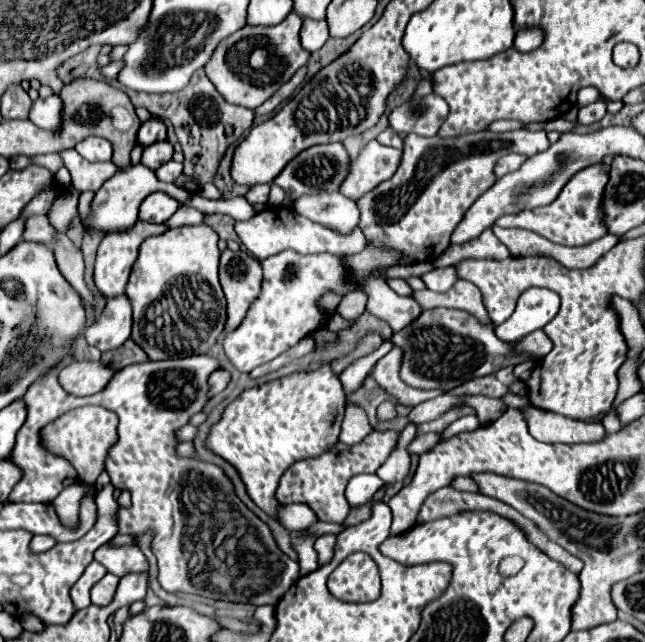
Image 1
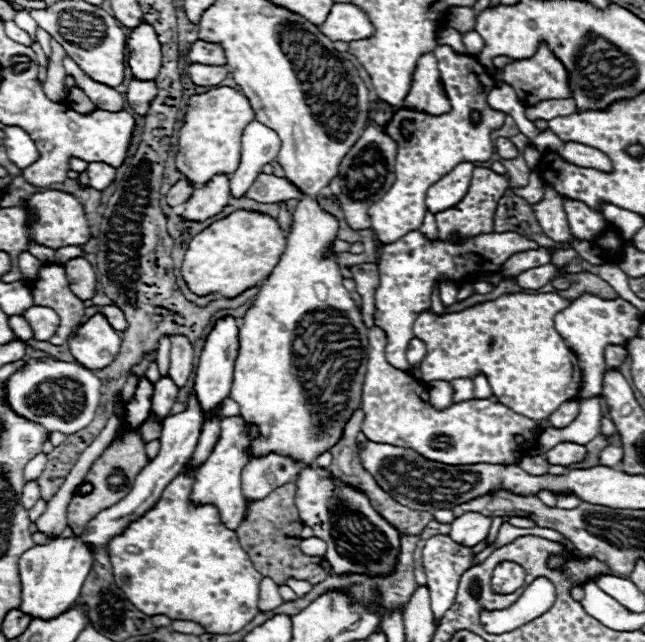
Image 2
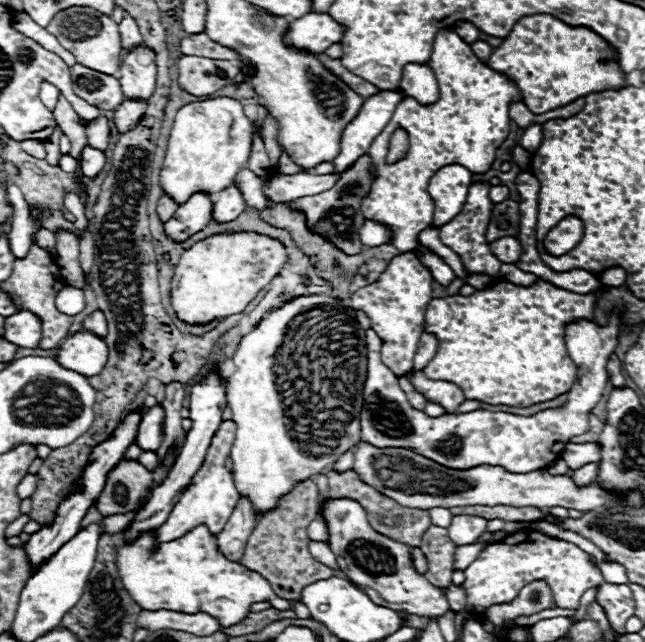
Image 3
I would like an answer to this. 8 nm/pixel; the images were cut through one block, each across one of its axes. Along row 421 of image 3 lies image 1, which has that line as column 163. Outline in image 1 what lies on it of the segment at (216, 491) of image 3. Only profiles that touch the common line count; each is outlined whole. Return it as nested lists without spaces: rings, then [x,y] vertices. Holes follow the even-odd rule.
[[[138,222],[130,232],[116,232],[106,234],[96,256],[94,268],[94,284],[104,298],[120,296],[126,288],[130,268],[138,254],[138,246],[144,238],[162,234],[166,228],[164,224],[148,224]]]

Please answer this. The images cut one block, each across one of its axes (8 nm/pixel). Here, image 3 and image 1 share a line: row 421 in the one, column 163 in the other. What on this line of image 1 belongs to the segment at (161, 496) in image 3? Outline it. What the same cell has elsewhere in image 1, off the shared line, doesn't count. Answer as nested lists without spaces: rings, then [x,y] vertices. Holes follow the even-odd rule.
[[[154,192],[154,194],[150,194],[150,196],[144,198],[144,202],[140,206],[138,218],[142,222],[162,224],[162,222],[166,222],[178,210],[178,206],[180,206],[178,200],[174,200],[166,192]]]

